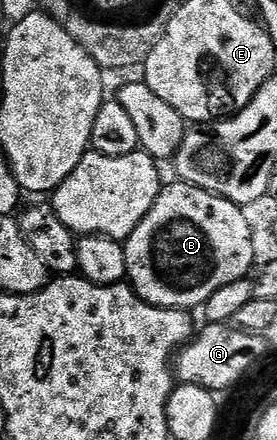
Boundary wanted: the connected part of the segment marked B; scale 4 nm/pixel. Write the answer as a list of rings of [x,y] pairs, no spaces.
[[[177,180],[175,184],[161,188],[154,207],[123,242],[127,280],[146,303],[163,309],[196,311],[214,291],[226,287],[226,283],[245,280],[253,272],[256,241],[241,206],[185,181]]]

